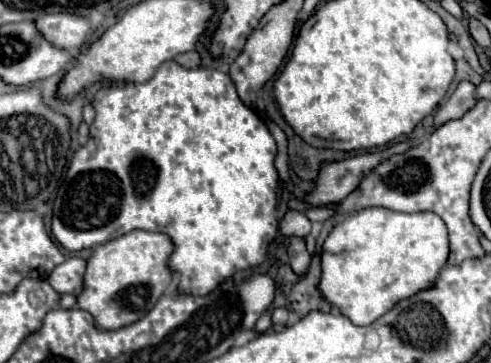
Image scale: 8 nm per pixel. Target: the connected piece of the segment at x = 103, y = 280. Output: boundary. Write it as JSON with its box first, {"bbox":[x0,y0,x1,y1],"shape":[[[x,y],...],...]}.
{"bbox":[77,231,173,331],"shape":[[[131,231],[97,245],[87,259],[87,271],[83,277],[83,289],[77,295],[77,307],[89,311],[95,319],[95,327],[101,331],[115,331],[143,319],[173,281],[173,273],[165,267],[171,251],[173,245],[167,235],[149,231]]]}

